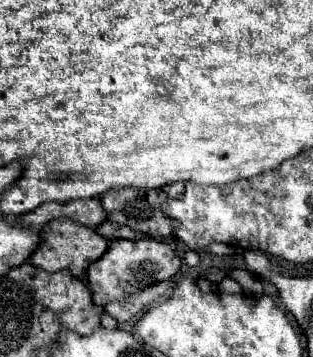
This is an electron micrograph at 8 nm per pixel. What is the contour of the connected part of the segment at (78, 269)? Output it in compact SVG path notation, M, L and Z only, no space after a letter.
M57 218L43 226L43 242L29 258L31 264L45 272L59 272L59 270L71 270L73 276L83 276L91 262L99 260L105 250L109 248L109 240L105 240L101 234L97 234L93 228L87 228L83 224L75 224L69 218Z

